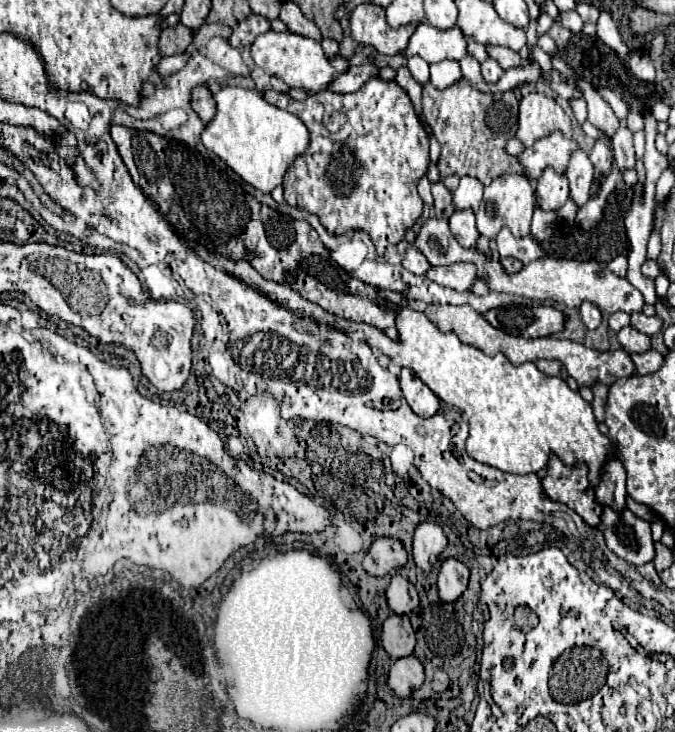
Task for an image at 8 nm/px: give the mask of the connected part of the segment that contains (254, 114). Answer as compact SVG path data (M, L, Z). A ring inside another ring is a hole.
M223 86L213 96L213 100L217 106L217 114L201 134L205 148L215 152L255 190L271 192L283 182L283 174L295 160L295 156L307 150L309 132L305 124L295 114L265 102L261 92L257 90Z

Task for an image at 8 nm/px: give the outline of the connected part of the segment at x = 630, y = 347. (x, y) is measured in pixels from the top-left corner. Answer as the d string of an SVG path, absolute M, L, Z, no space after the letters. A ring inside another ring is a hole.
M625 326L617 332L617 340L619 344L623 346L625 352L647 352L651 348L651 342L649 342L649 336L631 328L631 326Z

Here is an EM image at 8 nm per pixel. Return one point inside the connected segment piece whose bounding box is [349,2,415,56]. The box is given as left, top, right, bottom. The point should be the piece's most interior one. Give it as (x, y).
(368, 27)

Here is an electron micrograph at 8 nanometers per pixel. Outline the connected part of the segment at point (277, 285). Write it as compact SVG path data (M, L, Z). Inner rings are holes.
M203 250L207 254L211 254L215 260L219 260L219 264L223 266L223 270L227 274L233 274L245 282L251 282L255 284L261 292L267 292L267 294L273 294L275 296L275 304L283 306L285 310L293 312L295 316L299 316L301 320L311 320L315 322L317 326L321 328L333 328L333 330L339 330L339 332L365 332L367 336L367 344L371 348L377 348L381 350L393 364L397 366L403 366L403 368L409 368L415 372L415 376L425 382L445 404L449 406L455 406L459 408L467 418L469 418L469 438L467 438L467 454L481 462L481 464L487 464L487 466L493 466L497 470L503 470L503 472L511 472L511 474L531 474L531 472L539 472L547 466L547 456L551 452L555 452L559 456L559 460L565 464L565 466L573 466L573 464L579 464L579 462L585 462L589 472L591 472L591 484L597 486L599 484L599 472L601 472L601 466L605 464L605 460L609 458L611 454L611 440L607 436L603 436L597 428L597 422L595 422L595 416L591 412L591 404L585 402L581 398L579 392L571 390L567 386L567 382L559 376L547 376L543 372L539 372L535 368L533 362L525 362L525 364L511 364L507 360L507 356L503 352L497 352L495 356L487 356L483 350L475 348L475 346L469 346L469 344L463 344L455 332L441 332L423 312L411 308L407 302L403 304L397 304L399 310L397 310L397 316L395 316L395 322L397 322L397 332L399 332L399 342L391 340L389 336L385 336L379 328L375 326L367 326L367 324L359 324L359 322L353 322L353 320L343 320L343 318L337 318L337 316L331 316L327 314L323 308L319 306L313 306L309 300L301 298L301 294L293 288L293 284L297 282L297 276L291 274L291 272L285 272L285 282L267 282L253 266L251 266L251 260L255 258L253 252L247 252L243 258L239 260L231 260L227 256L221 256L221 254L215 254L215 252L209 252L209 250Z

